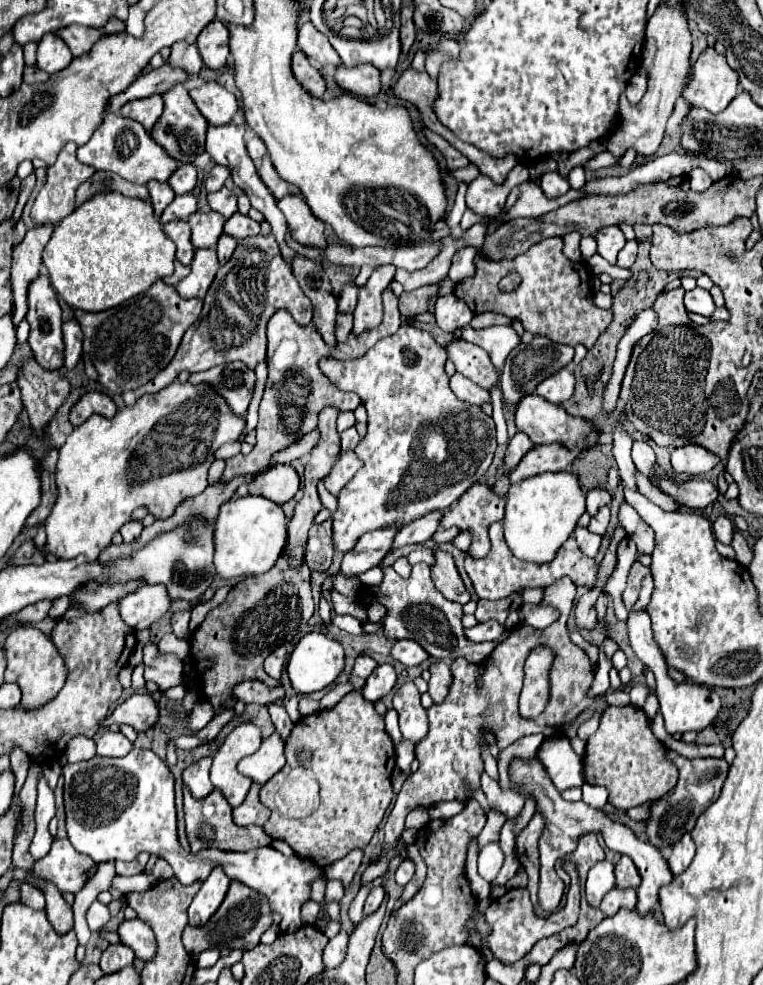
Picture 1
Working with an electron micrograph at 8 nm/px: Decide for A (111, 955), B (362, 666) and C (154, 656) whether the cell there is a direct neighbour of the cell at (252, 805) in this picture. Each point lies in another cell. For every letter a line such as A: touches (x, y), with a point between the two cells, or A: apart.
A: apart
B: apart
C: apart

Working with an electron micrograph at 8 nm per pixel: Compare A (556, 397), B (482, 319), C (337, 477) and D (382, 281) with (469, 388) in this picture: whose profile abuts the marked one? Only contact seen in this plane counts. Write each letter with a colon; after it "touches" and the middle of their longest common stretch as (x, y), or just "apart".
A: apart
B: apart
C: apart
D: apart

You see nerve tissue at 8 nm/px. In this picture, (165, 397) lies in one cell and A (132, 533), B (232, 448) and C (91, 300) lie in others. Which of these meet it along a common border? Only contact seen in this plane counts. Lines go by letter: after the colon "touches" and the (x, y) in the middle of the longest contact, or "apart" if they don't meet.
A: touches (123, 524)
B: touches (221, 446)
C: apart

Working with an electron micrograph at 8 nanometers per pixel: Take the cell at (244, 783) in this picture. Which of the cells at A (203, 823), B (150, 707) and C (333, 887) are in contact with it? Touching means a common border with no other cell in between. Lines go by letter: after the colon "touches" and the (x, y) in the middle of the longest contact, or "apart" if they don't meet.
A: touches (224, 797)
B: apart
C: apart

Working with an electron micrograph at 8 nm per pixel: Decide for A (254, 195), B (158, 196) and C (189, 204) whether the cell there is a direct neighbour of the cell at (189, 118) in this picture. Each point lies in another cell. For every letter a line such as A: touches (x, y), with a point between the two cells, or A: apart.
A: touches (205, 137)
B: apart
C: apart

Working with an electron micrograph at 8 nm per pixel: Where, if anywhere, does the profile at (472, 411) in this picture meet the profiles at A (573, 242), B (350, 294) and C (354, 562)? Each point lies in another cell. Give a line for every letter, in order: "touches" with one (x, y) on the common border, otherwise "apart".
A: apart
B: apart
C: touches (371, 531)

